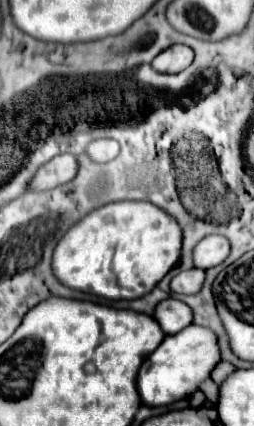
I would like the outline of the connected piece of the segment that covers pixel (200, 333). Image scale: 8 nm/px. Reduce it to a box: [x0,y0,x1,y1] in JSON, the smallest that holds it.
[136,325,220,405]

